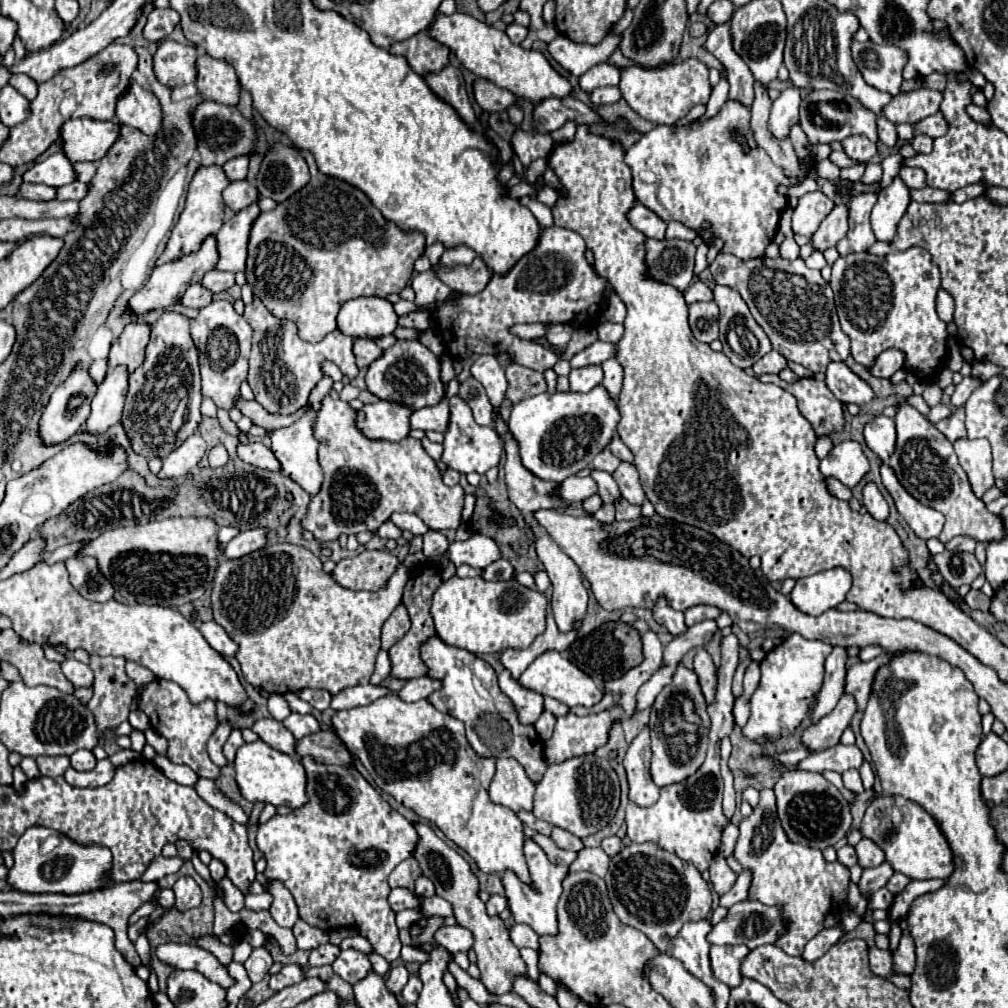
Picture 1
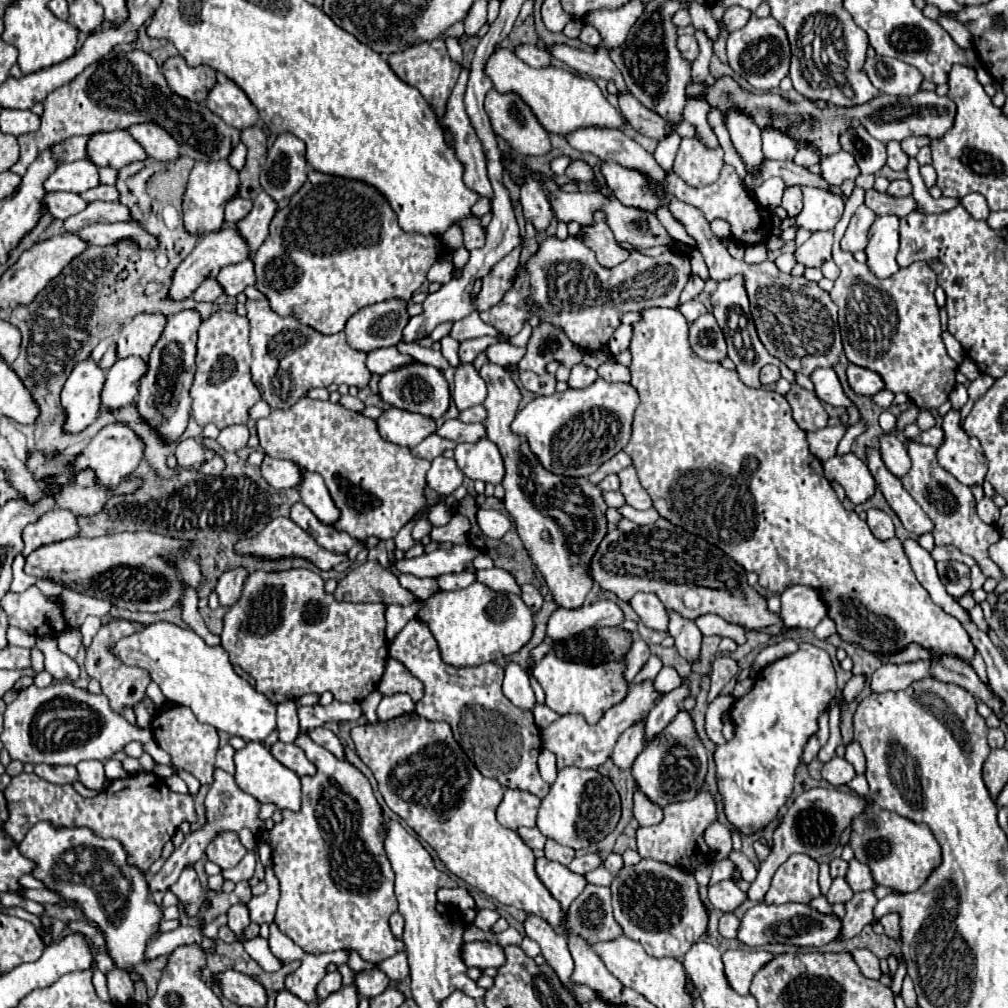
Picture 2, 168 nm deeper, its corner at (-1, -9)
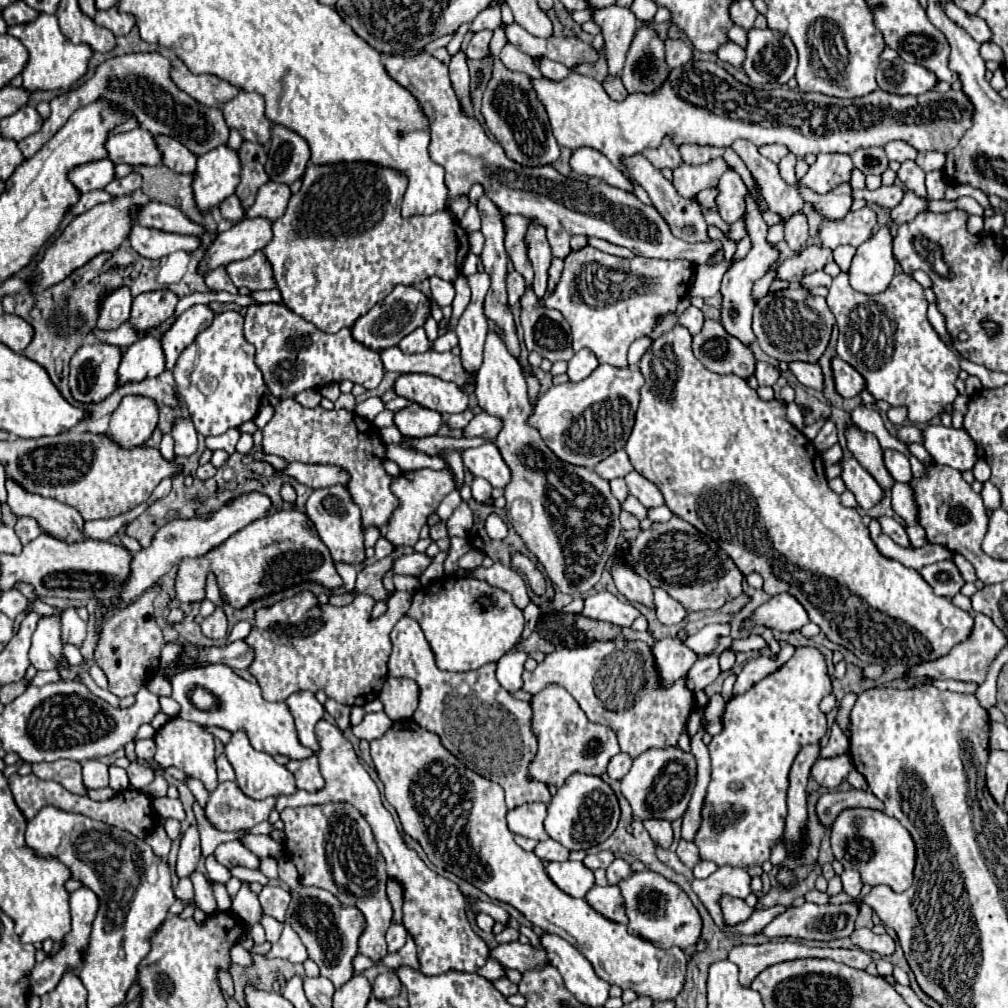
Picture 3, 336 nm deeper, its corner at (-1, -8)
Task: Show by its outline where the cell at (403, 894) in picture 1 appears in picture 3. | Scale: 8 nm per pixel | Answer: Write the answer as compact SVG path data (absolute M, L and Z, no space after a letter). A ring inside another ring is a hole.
M391 922L389 930L387 930L389 952L397 952L405 942L407 942L407 930L405 930L405 926L399 924L399 922Z

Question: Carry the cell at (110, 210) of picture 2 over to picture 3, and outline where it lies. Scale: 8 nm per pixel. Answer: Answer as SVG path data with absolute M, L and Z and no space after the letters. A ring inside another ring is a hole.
M145 202L141 204L141 214L137 214L137 224L147 228L157 228L163 232L177 232L177 234L203 234L203 228L193 224L183 216L181 210L161 202Z

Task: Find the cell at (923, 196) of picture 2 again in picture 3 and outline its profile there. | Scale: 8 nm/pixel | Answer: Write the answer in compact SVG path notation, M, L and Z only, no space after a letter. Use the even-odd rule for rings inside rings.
M905 190L905 196L903 196L901 204L891 210L891 218L893 218L897 224L911 222L917 214L925 212L927 206L929 206L929 200L927 200L927 198L917 198L917 194L913 194L911 190Z

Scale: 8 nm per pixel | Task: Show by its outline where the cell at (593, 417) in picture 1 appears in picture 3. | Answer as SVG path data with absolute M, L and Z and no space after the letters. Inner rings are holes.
M601 364L581 382L551 386L543 396L539 396L527 422L539 430L541 438L549 450L557 454L557 458L583 468L595 468L601 458L625 448L635 422L639 390L643 382L645 380L639 370Z

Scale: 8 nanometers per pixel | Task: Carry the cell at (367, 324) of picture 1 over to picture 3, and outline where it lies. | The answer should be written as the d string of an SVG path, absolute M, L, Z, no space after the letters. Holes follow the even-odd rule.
M397 286L383 302L375 304L365 316L357 318L357 322L351 326L353 338L371 350L385 350L389 346L397 346L401 338L405 338L409 332L425 324L425 318L429 316L431 308L423 292L419 292L413 286Z

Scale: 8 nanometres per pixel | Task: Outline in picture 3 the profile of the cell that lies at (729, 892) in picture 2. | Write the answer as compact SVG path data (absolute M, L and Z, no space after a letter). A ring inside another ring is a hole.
M721 898L719 906L721 906L723 918L725 918L725 922L729 926L747 920L751 916L751 912L753 912L753 908L745 900L741 900L741 898Z

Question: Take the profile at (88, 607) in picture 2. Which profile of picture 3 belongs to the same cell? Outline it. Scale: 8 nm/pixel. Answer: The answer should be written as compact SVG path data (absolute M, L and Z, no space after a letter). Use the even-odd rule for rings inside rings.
M77 608L61 610L61 638L75 646L81 646L85 640L85 622L77 616Z

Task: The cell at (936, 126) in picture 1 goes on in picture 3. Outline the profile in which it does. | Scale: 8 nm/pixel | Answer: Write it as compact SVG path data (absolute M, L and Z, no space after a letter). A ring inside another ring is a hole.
M901 140L889 142L885 146L885 152L887 152L889 160L897 160L897 162L905 162L905 160L915 160L917 158L917 150L913 150L913 146L909 146L907 142L901 142Z

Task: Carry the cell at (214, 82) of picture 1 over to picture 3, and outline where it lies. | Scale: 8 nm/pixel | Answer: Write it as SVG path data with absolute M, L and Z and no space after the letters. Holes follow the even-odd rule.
M239 90L235 98L223 104L223 116L229 128L237 130L245 140L265 144L271 136L271 122L263 114L265 102L255 92Z

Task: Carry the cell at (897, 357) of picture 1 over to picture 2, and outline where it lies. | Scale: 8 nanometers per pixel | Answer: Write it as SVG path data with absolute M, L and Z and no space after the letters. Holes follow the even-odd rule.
M851 363L847 365L847 381L857 395L871 397L871 395L875 395L883 389L883 383L881 383L879 375L873 375L873 371L851 365Z

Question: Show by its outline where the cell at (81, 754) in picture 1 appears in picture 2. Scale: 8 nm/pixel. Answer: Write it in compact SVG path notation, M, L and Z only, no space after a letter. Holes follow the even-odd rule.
M81 761L77 765L79 771L79 781L87 787L87 789L103 789L107 783L107 777L103 773L103 763L101 761Z

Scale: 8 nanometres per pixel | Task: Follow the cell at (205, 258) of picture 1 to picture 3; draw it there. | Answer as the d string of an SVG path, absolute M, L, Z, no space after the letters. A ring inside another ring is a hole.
M243 218L233 228L219 232L215 242L209 244L205 258L199 262L201 274L211 272L211 268L227 266L229 262L249 258L257 250L263 250L271 240L271 222L265 218Z

